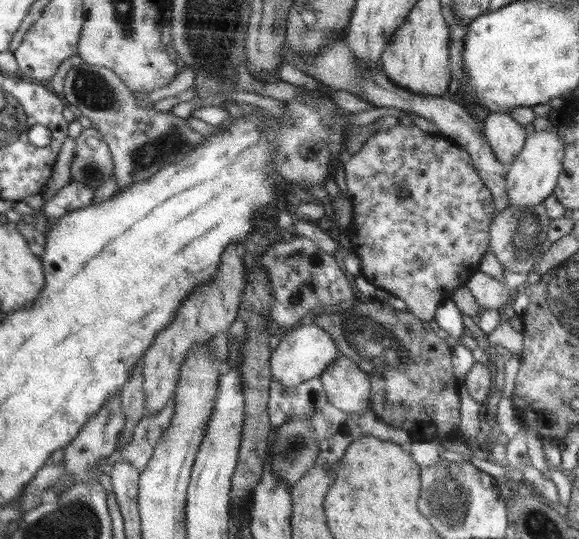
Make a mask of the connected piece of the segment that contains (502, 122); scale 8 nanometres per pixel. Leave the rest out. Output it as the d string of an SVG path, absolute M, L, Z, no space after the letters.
M490 113L484 122L484 136L501 164L511 164L523 148L525 126L507 113Z

